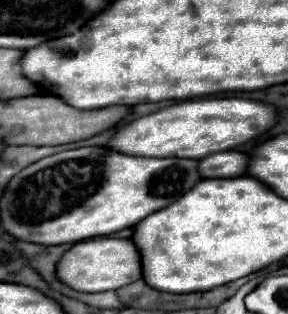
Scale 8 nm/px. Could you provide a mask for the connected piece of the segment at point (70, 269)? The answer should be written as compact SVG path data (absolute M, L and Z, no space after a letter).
M96 237L74 243L56 263L56 277L58 281L66 283L74 291L84 293L100 293L106 291L106 285L128 285L142 279L140 255L130 239L108 239Z

